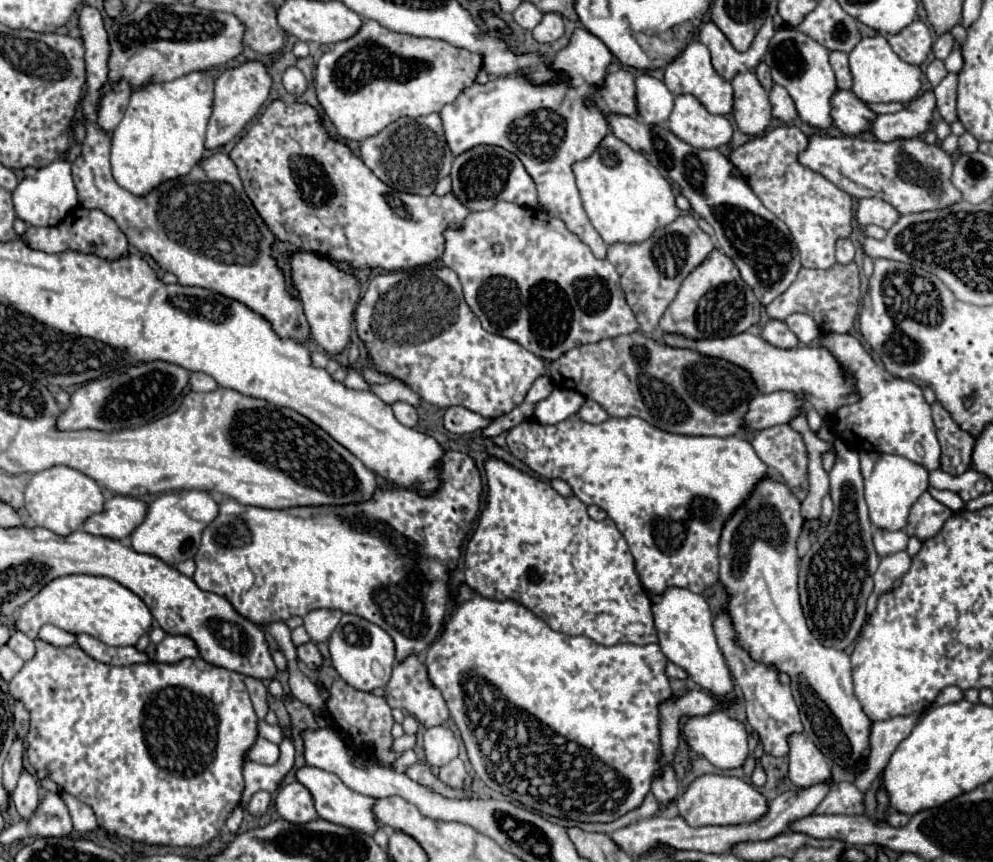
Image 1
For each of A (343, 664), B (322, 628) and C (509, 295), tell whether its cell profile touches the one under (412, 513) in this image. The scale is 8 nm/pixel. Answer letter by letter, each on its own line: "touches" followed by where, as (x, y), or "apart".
A: touches (379, 627)
B: touches (322, 608)
C: apart

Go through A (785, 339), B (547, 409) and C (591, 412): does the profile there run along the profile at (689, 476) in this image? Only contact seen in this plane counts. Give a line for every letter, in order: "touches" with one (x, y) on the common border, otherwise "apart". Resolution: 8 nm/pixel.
A: apart
B: touches (552, 423)
C: touches (591, 423)

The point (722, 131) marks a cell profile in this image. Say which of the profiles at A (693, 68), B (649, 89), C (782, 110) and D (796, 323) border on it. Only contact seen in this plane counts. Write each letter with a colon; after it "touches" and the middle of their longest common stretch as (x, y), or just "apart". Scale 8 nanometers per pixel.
A: touches (700, 103)
B: touches (671, 110)
C: apart
D: apart

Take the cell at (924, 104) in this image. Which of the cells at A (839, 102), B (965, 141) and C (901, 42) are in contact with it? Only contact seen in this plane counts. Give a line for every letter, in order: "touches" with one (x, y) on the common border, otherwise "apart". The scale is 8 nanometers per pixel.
A: touches (871, 124)
B: apart
C: apart

